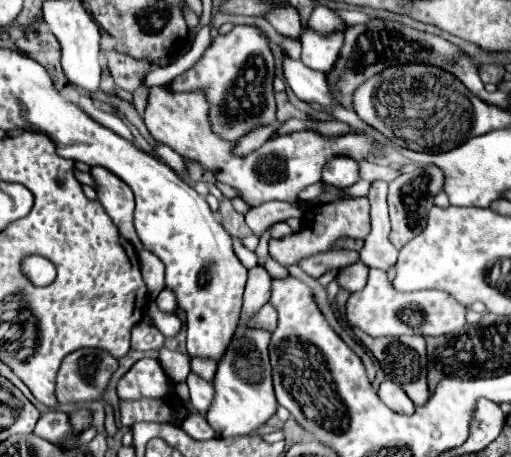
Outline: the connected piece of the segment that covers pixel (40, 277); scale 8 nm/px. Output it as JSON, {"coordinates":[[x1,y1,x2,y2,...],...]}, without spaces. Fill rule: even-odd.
{"coordinates":[[28,256,22,262,22,272,36,284,36,286,46,286,50,282,54,282,56,278,56,268,50,260,42,258,42,256]]}

